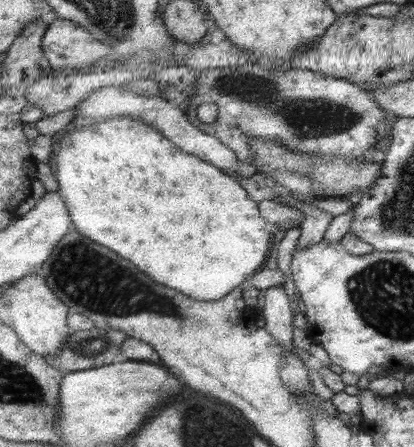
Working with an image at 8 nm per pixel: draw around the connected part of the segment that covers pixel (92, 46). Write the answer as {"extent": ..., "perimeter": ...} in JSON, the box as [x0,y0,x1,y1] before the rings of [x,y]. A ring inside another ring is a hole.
{"extent":[43,18,112,68],"perimeter":[[[53,18],[43,40],[43,49],[52,68],[88,66],[112,54],[111,46],[94,38],[87,28],[60,18]]]}

